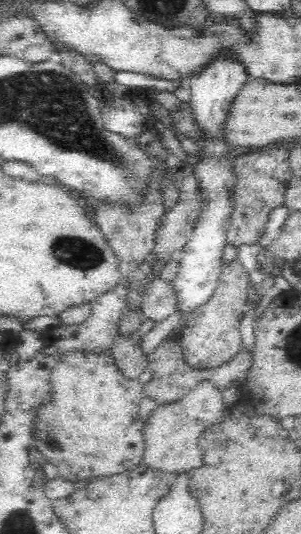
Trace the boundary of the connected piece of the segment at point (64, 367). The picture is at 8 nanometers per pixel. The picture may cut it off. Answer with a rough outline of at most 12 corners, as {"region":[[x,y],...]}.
{"region":[[71,350],[30,444],[75,484],[142,462],[144,385]]}

